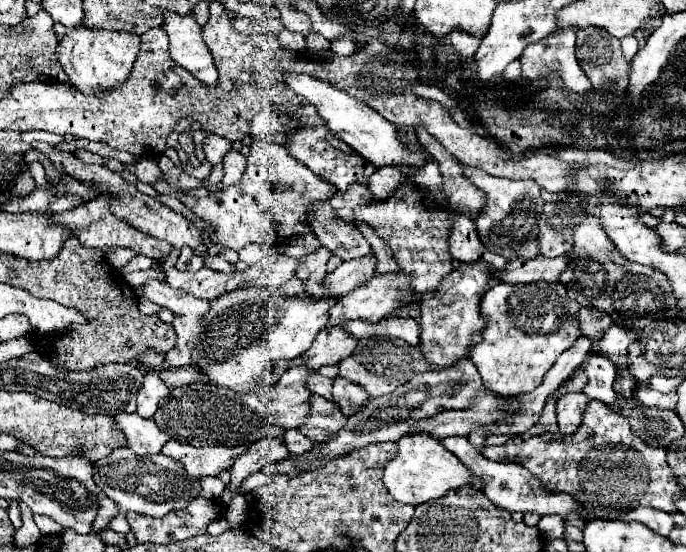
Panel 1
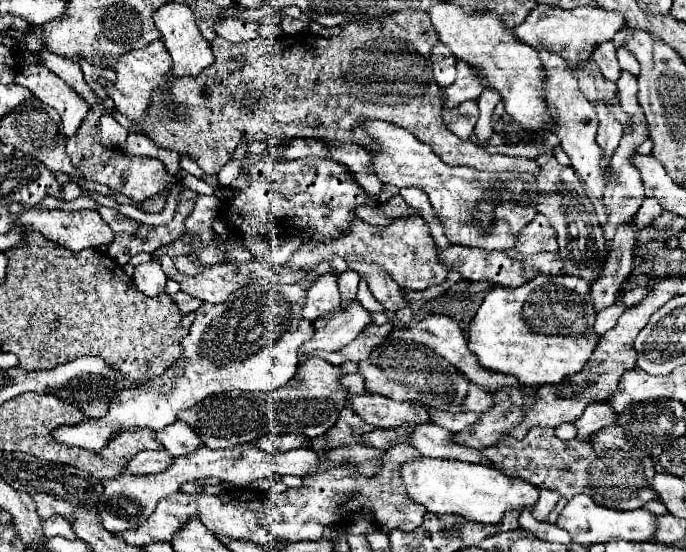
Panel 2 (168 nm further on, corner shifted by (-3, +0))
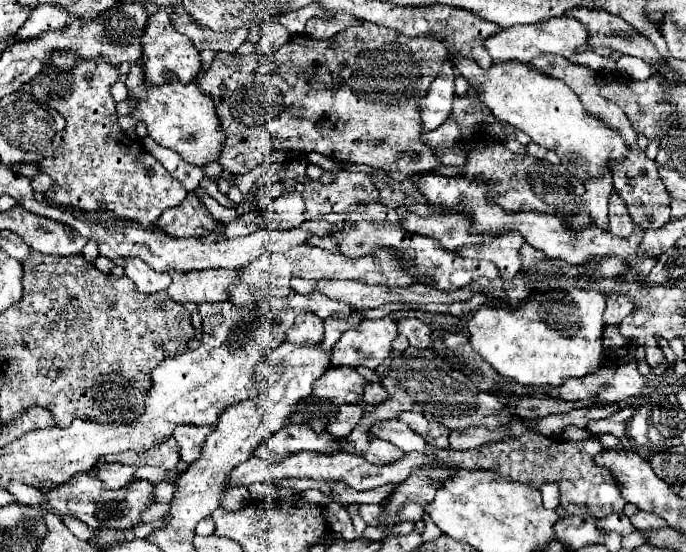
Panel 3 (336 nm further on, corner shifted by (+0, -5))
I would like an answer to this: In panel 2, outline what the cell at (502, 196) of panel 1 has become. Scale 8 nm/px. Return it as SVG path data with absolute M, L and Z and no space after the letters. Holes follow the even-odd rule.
M365 122L365 132L379 144L377 150L371 150L379 180L397 188L423 190L429 196L435 216L445 228L449 244L481 250L507 250L515 246L521 228L537 214L535 204L539 202L539 192L535 180L525 182L515 172L495 174L465 166L449 166L411 132L387 122Z

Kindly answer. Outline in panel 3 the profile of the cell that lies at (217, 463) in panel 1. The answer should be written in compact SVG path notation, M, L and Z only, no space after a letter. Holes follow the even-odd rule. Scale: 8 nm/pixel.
M100 463L100 473L98 479L104 481L104 487L120 489L126 483L134 481L136 465L124 465L124 463Z

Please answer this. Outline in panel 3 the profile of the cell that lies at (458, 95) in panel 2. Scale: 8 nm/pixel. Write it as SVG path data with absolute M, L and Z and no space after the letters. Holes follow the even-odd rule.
M450 61L444 63L440 69L440 75L434 79L428 95L424 97L424 103L420 103L422 121L424 121L424 133L440 127L452 113L452 101L454 101L454 67Z

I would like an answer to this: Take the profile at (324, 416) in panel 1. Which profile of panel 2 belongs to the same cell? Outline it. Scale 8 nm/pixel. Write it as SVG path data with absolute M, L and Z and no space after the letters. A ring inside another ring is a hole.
M343 408L337 424L331 430L327 430L327 440L329 440L329 446L357 444L357 442L363 442L363 436L367 432L373 432L379 428L381 426L371 426L363 422L351 408Z

